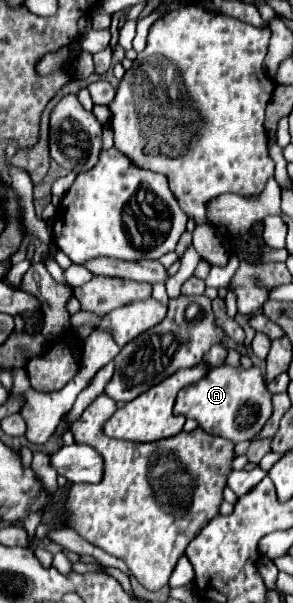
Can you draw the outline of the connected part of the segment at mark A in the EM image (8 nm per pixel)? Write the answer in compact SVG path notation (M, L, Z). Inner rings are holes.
M222 364L218 368L210 368L206 376L202 376L202 380L188 384L178 392L174 414L194 418L198 422L198 428L202 428L204 432L222 436L238 444L244 440L252 440L268 422L268 418L272 416L272 394L264 384L260 368Z

